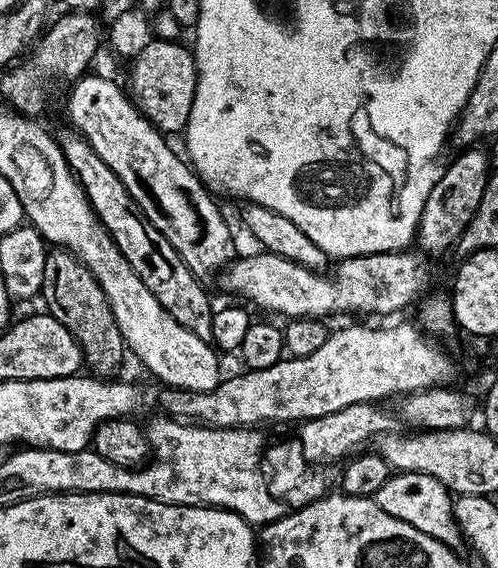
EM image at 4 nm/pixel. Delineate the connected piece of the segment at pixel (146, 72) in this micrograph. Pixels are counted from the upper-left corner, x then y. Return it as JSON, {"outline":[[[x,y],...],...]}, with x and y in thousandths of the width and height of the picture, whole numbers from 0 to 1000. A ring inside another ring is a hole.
{"outline":[[[305,67],[263,107],[263,174],[309,225],[337,239],[371,227],[396,144],[388,90],[361,79],[355,72]]]}

